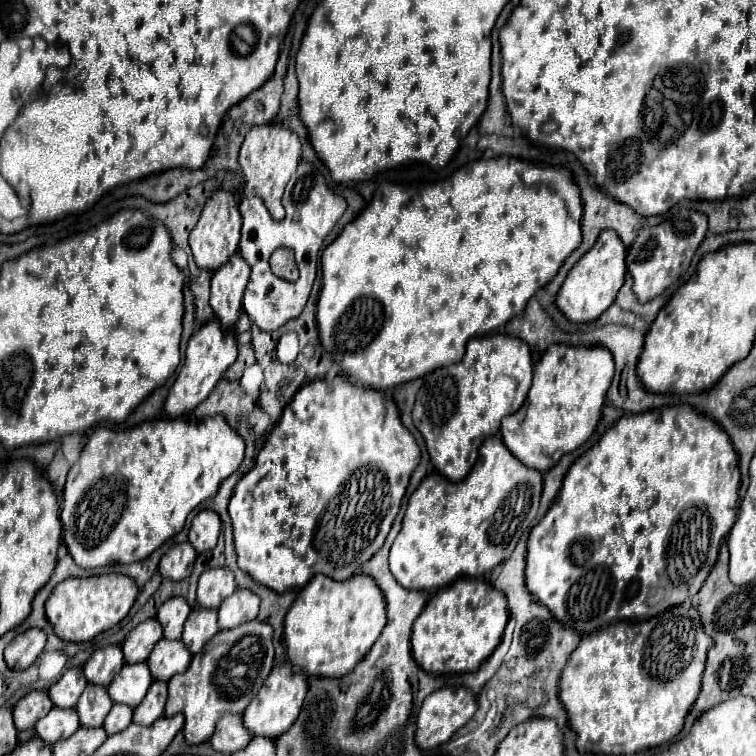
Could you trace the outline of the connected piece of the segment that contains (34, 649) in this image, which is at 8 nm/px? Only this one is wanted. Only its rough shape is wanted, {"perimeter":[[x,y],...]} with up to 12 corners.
{"perimeter":[[32,627],[6,647],[10,669],[28,669],[46,645]]}

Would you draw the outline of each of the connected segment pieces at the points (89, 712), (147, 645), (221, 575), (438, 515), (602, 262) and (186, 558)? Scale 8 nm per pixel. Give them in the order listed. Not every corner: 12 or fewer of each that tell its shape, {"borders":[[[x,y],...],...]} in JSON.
{"borders":[[[88,685],[76,711],[82,727],[102,727],[114,701]],[[156,619],[136,625],[122,653],[126,663],[146,661],[164,637]],[[228,567],[206,569],[198,581],[198,605],[218,609],[234,591]],[[500,437],[470,475],[422,479],[390,549],[434,591],[506,561],[542,473]],[[602,231],[568,273],[556,305],[596,321],[626,277],[626,247]],[[190,543],[166,551],[158,571],[170,581],[186,579],[196,559]]]}

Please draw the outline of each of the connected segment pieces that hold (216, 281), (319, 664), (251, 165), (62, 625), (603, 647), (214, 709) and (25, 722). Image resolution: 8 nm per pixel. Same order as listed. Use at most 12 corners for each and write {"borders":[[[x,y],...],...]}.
{"borders":[[[240,255],[214,271],[210,305],[234,327],[250,265]],[[326,575],[284,621],[294,671],[342,679],[380,637],[370,575]],[[282,123],[254,125],[240,149],[246,187],[284,217],[282,191],[300,139]],[[126,575],[62,581],[46,617],[66,641],[120,623],[138,597]],[[692,605],[582,637],[560,699],[582,753],[672,741],[712,639]],[[272,627],[220,631],[168,681],[190,745],[244,713],[272,669]],[[44,689],[30,691],[14,707],[18,731],[32,729],[54,703]]]}

